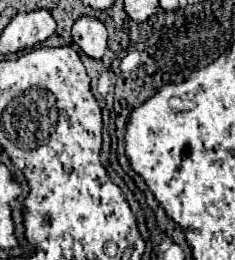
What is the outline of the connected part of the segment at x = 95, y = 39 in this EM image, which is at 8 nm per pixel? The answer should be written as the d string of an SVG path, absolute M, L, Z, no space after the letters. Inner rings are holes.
M82 16L72 26L72 40L90 58L102 58L106 50L106 26L94 16Z

